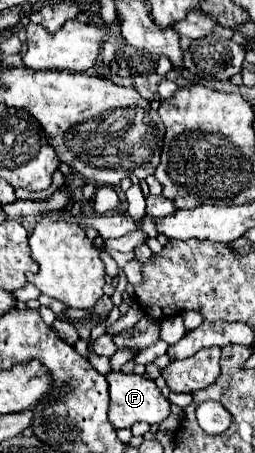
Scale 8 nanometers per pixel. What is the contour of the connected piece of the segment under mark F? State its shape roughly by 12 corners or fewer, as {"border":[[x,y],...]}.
{"border":[[108,373],[108,421],[160,425],[170,403],[142,375]]}

